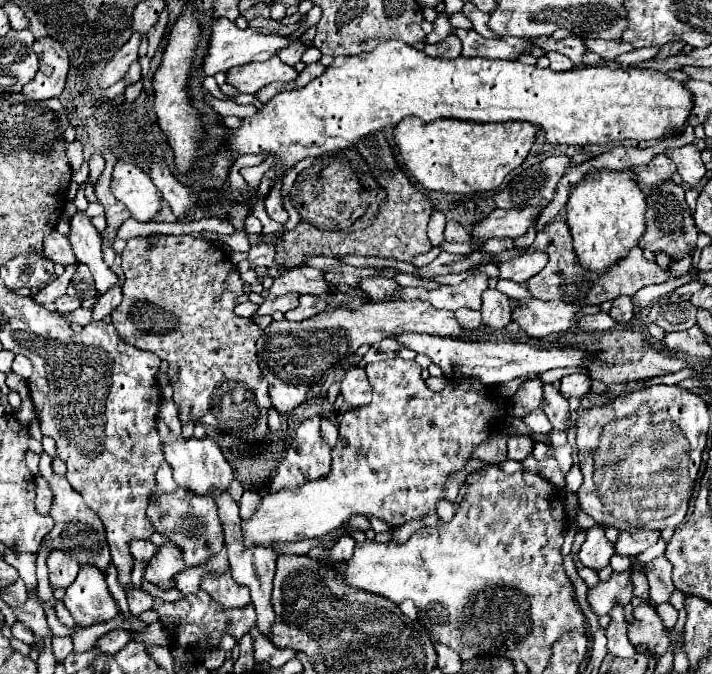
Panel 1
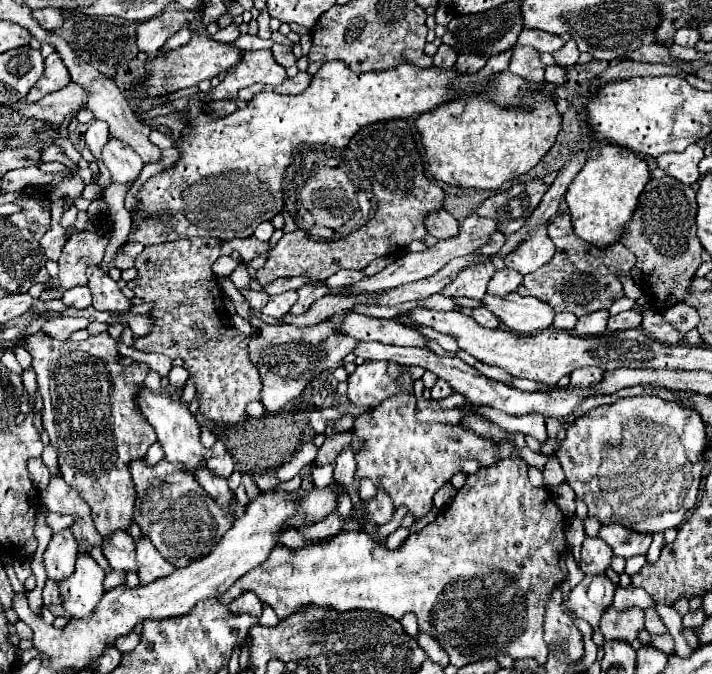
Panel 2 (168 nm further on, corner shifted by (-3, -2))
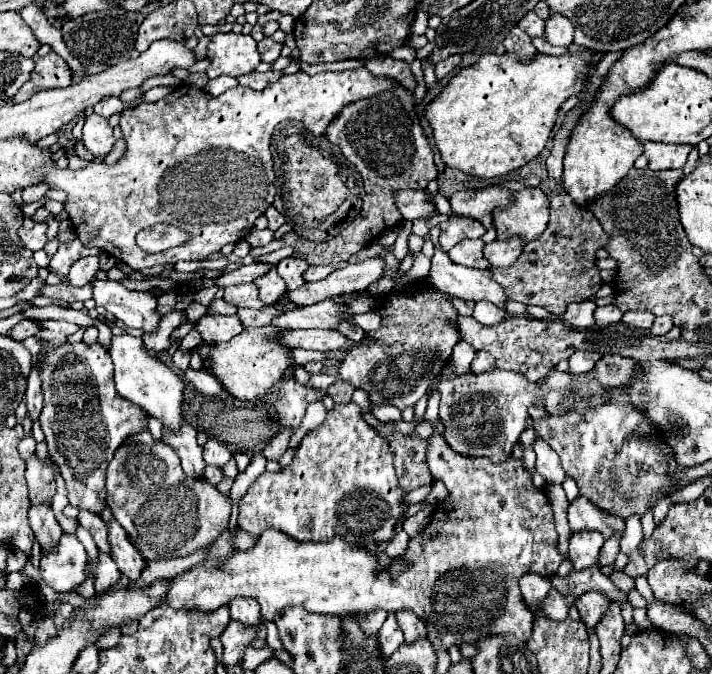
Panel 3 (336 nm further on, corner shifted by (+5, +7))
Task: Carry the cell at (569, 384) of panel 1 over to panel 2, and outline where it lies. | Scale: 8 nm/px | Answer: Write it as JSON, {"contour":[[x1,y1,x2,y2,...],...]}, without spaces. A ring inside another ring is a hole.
{"contour":[[583,367,583,369,575,369,571,373,571,383,573,385,591,385,597,383,601,379,603,371,595,369,595,367]]}

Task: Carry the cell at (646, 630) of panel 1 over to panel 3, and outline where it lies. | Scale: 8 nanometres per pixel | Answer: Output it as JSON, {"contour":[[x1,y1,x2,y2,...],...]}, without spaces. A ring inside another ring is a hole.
{"contour":[[585,592,579,600,577,600,577,610,581,612,581,620,589,626,595,628,601,618,609,612,611,600,603,594,603,592]]}

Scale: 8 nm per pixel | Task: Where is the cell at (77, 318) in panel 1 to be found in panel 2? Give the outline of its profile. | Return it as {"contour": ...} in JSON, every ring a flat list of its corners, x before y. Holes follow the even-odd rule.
{"contour":[[55,317,41,327,41,333,65,341,71,333,85,329,87,325,89,325,89,321,83,319,83,317]]}

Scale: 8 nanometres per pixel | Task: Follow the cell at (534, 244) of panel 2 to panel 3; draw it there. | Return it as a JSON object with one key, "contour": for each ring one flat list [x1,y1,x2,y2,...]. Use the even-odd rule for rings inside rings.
{"contour":[[539,188,515,192,515,204,495,212,495,230,499,240,519,238,523,246,537,240,549,222,549,200]]}

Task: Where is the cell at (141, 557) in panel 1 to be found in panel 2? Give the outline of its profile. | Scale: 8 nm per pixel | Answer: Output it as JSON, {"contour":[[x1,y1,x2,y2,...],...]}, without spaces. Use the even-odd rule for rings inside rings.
{"contour":[[125,531,103,537,103,555,107,557,113,571,137,571,135,543]]}

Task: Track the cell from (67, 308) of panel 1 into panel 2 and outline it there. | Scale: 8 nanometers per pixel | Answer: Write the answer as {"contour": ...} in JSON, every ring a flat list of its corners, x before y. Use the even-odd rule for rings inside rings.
{"contour":[[87,285,75,287,75,289,67,289,63,293,63,301,67,307,75,307,75,309,83,309,91,305,91,291]]}

